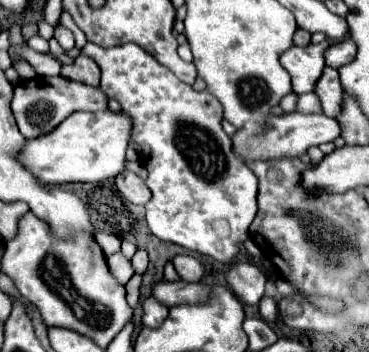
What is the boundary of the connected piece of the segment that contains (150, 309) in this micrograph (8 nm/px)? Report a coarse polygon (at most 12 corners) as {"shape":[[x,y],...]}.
{"shape":[[153,298],[143,300],[141,324],[157,328],[167,316],[167,306]]}

